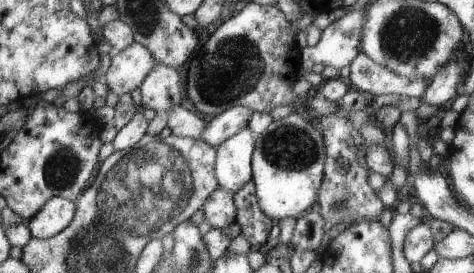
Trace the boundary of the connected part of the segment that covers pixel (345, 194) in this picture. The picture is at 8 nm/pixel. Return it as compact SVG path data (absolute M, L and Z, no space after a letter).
M335 114L319 118L315 123L323 133L325 142L324 178L318 189L315 208L324 218L327 227L350 221L379 220L382 210L387 208L380 200L377 191L368 184L368 164L366 164L366 146L368 143L352 125L350 120Z

